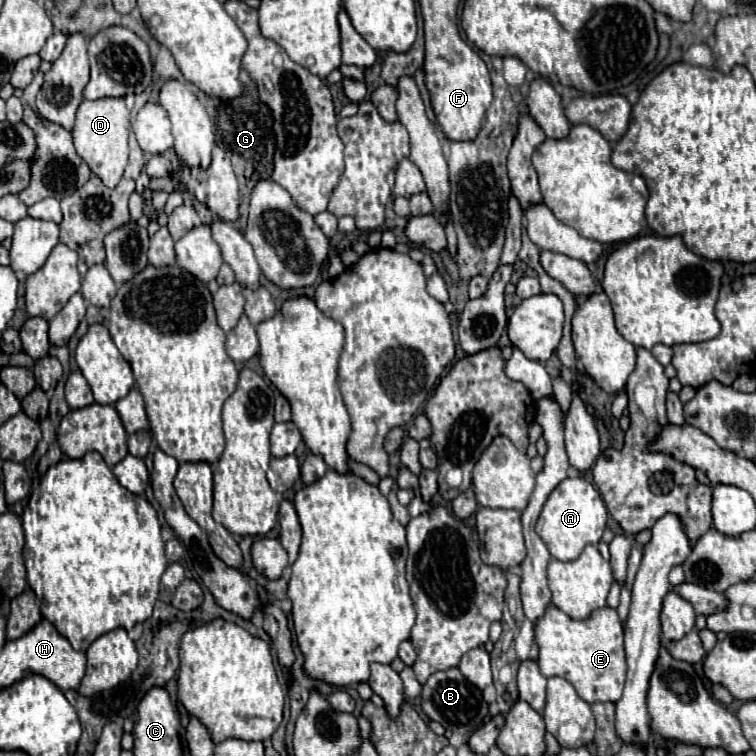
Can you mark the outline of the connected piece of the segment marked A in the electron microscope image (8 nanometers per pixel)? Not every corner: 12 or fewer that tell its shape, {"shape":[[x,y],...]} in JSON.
{"shape":[[568,477],[536,533],[554,559],[600,541],[608,511],[596,487]]}

